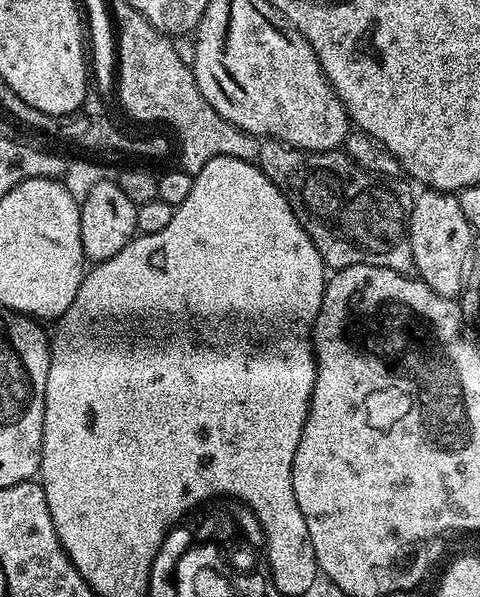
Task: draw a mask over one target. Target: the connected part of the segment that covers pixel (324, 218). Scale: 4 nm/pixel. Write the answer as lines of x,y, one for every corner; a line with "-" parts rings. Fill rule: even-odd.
282,146
274,154
276,166
271,171
272,181
285,194
290,194
292,211
308,231
320,257
329,269
339,270
350,266
388,267
401,273
413,271
411,238
409,236
409,217
406,208
388,188
379,184
375,175
357,164
344,150
331,152
302,152

